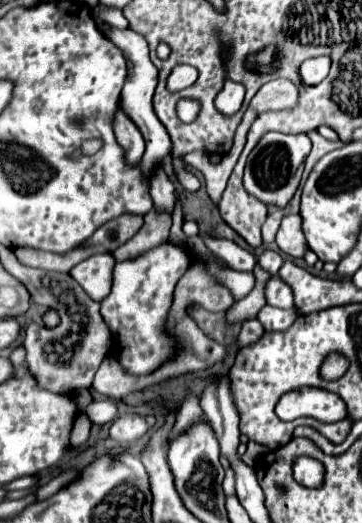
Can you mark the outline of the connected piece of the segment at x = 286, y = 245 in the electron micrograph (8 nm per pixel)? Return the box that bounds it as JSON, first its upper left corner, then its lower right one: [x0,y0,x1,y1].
[277,215,307,259]

